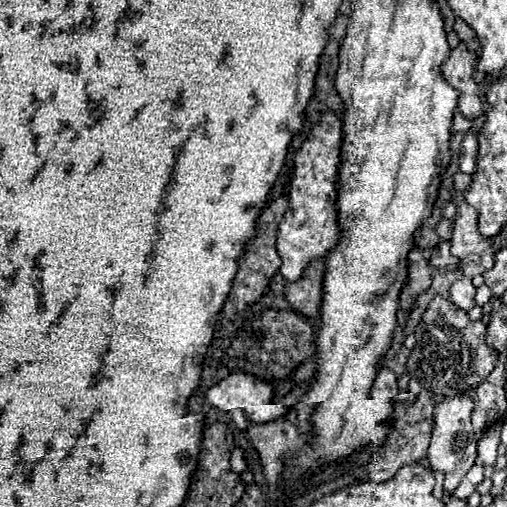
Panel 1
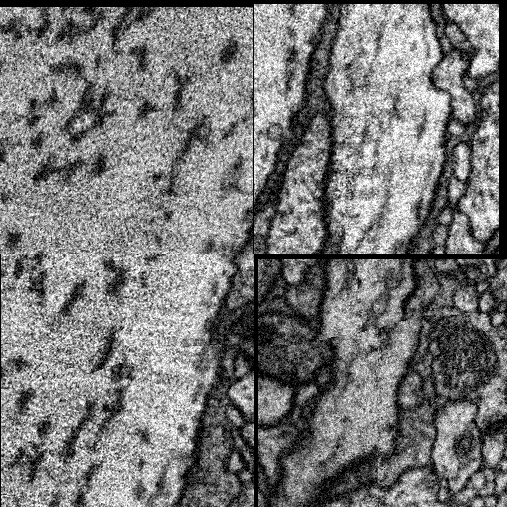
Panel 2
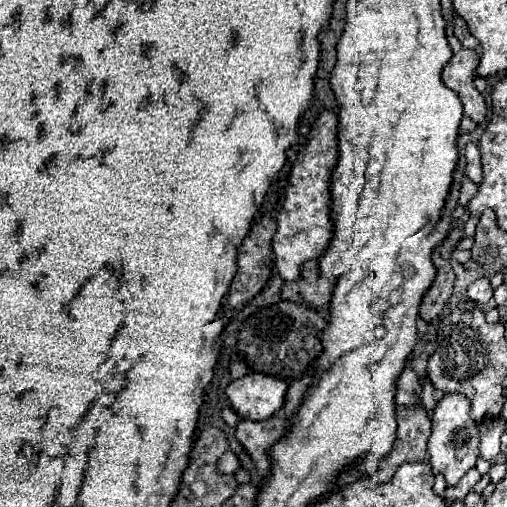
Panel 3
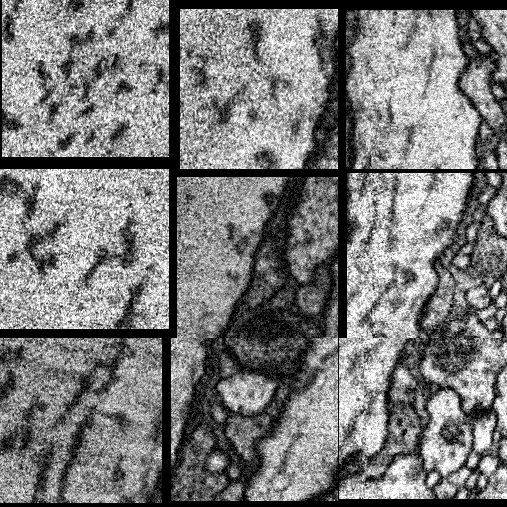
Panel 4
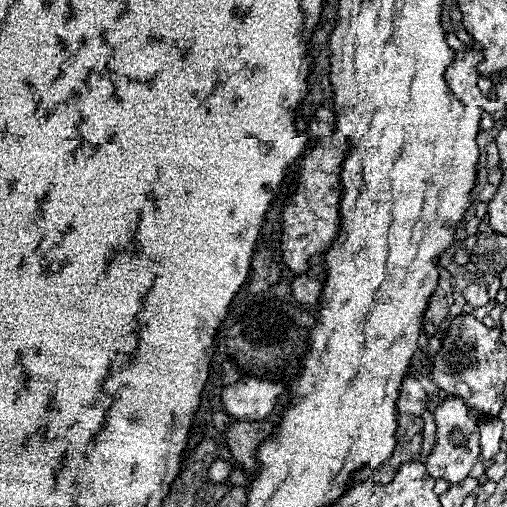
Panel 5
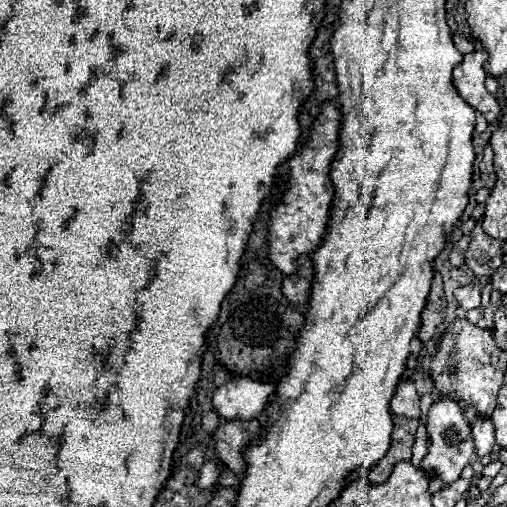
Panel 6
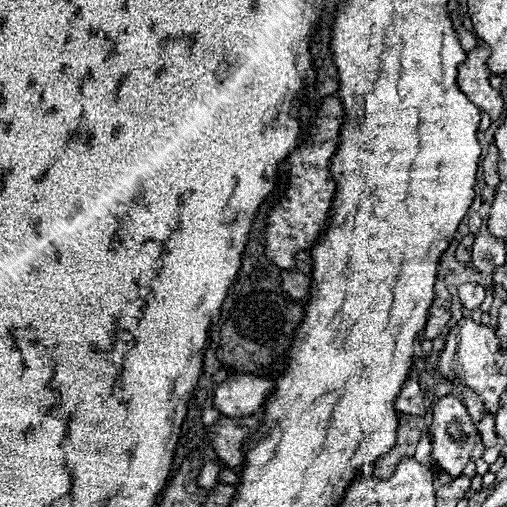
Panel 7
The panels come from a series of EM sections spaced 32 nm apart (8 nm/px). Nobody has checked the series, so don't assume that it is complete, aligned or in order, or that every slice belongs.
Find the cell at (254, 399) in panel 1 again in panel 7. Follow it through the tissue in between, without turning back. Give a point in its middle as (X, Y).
(241, 394)

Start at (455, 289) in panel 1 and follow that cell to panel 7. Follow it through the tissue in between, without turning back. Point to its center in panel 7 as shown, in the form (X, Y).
(472, 295)

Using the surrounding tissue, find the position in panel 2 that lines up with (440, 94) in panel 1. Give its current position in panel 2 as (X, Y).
(432, 99)

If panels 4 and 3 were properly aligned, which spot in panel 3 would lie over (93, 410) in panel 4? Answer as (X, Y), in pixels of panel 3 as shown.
(110, 411)

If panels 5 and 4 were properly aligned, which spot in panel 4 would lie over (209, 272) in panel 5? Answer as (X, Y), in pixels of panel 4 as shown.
(210, 281)

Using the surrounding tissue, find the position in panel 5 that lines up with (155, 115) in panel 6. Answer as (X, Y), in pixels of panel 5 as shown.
(148, 116)

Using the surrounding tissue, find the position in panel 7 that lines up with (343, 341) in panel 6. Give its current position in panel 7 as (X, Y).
(347, 337)

